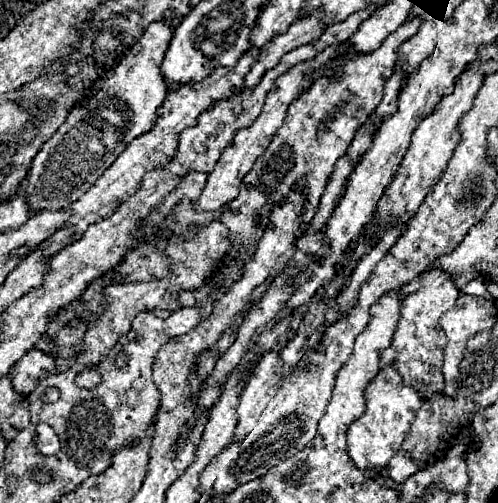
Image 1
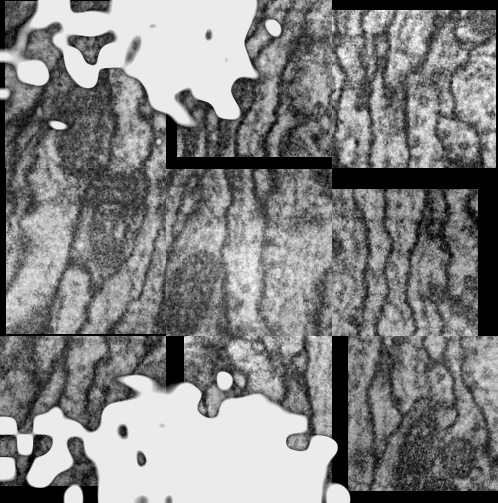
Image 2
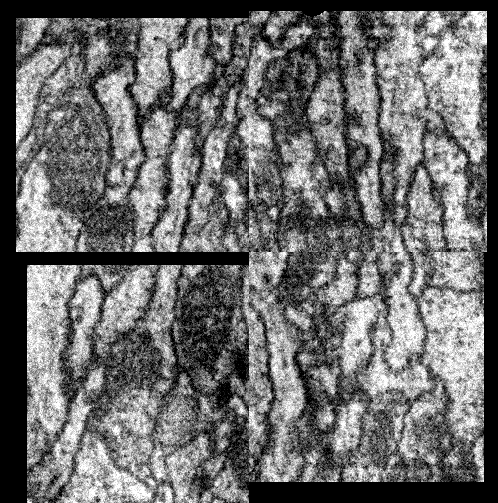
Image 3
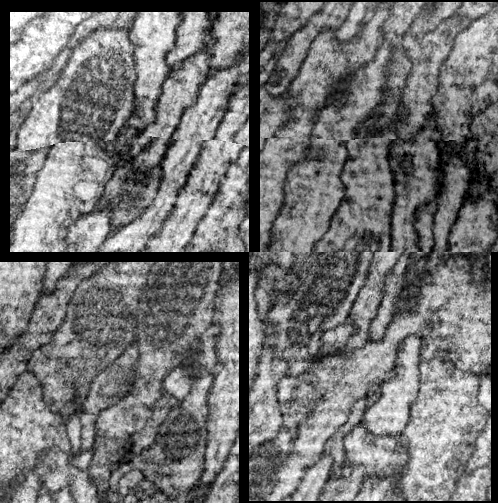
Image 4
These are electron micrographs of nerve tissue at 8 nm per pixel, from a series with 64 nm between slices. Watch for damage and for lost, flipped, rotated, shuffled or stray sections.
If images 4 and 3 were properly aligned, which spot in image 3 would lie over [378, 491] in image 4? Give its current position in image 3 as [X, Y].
[416, 431]

